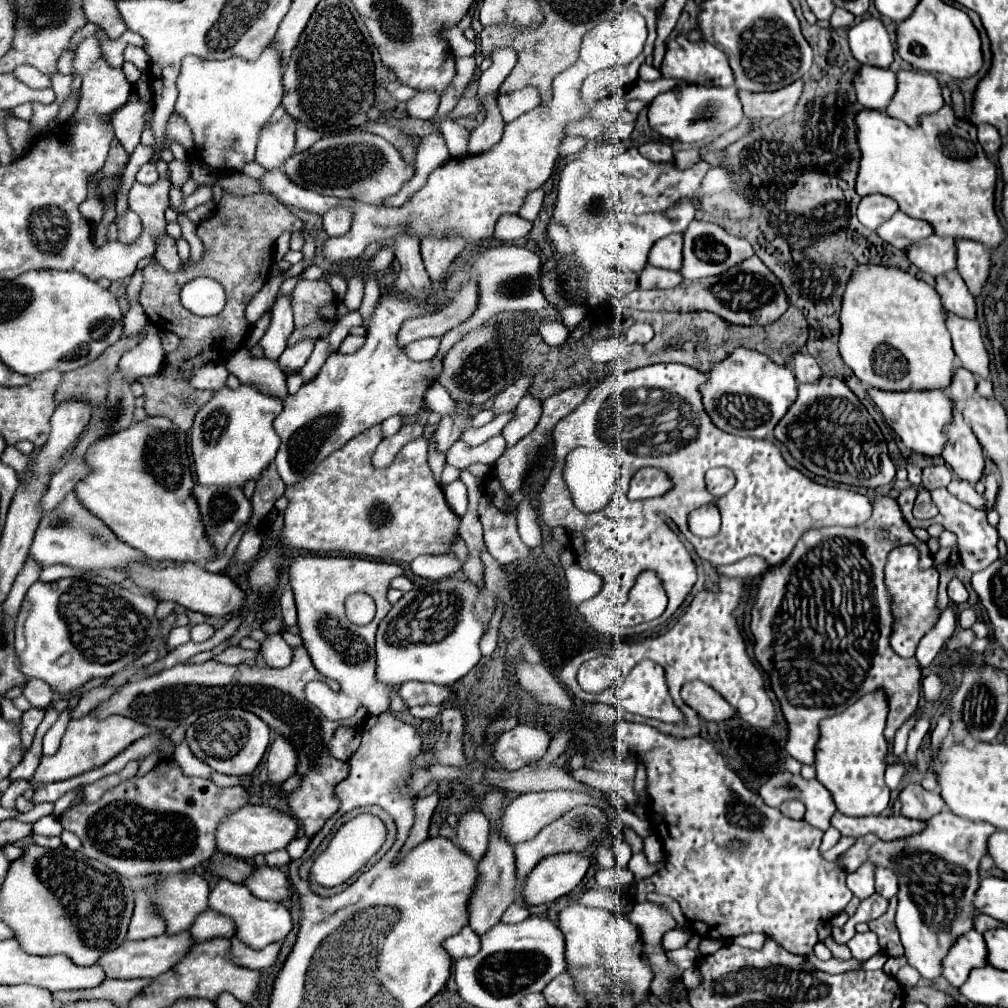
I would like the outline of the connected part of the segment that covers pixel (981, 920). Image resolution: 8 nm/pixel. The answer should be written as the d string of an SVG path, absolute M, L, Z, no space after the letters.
M984 914L976 916L976 920L974 920L974 928L978 932L986 932L986 930L992 930L992 928L998 928L998 926L1004 926L1004 924L994 920L994 918L990 918L990 916L984 916Z

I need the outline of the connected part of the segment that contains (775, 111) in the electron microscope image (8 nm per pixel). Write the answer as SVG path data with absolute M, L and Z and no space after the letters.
M796 80L794 84L776 90L776 92L738 92L740 102L744 106L744 114L752 118L780 118L788 112L794 112L798 96L802 92L802 82Z

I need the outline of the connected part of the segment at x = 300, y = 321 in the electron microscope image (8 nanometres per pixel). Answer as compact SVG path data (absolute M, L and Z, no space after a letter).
M300 280L296 284L294 292L294 316L296 316L296 328L306 328L314 320L318 320L318 310L324 304L334 304L336 294L332 288L322 280Z

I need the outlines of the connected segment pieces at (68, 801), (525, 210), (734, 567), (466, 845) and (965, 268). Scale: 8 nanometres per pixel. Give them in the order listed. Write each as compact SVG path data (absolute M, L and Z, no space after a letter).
M74 788L72 792L66 792L56 804L54 804L54 816L60 816L60 812L64 810L64 808L68 808L68 806L72 806L72 802L80 796L80 792L82 792L82 788Z
M530 190L528 194L526 194L526 198L524 198L524 204L522 204L522 208L520 208L520 212L518 212L518 216L520 218L524 218L524 220L536 220L536 216L538 216L538 212L540 212L540 206L542 206L542 200L544 200L544 190Z
M744 558L740 562L734 562L730 566L722 566L722 568L716 568L716 572L720 576L726 576L726 578L754 578L758 576L760 572L764 572L768 568L768 564L760 558Z
M472 810L472 812L466 812L460 816L458 844L462 846L464 852L468 852L476 860L480 860L486 852L488 836L490 836L490 824L482 812Z
M956 240L956 270L964 278L968 290L976 296L986 284L990 270L990 254L986 246L972 240Z

